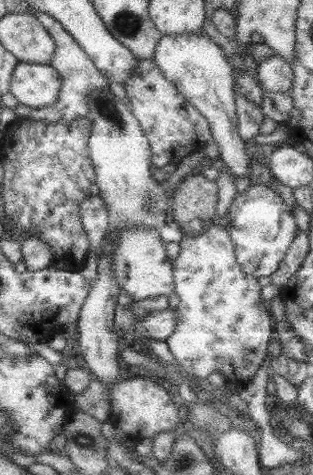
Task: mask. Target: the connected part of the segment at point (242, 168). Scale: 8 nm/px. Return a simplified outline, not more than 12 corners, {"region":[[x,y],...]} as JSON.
{"region":[[207,32],[164,35],[155,60],[211,121],[220,162],[249,175],[236,77]]}

